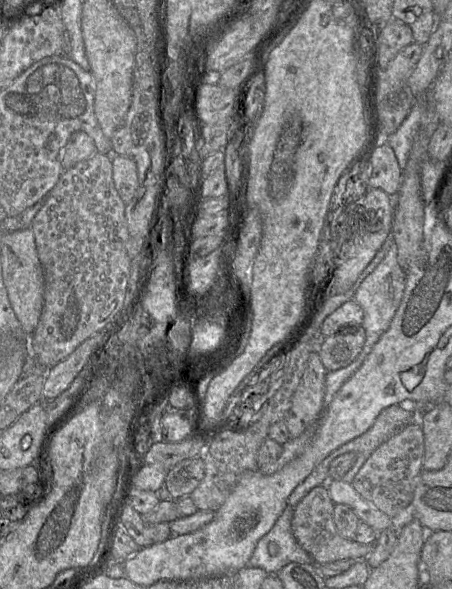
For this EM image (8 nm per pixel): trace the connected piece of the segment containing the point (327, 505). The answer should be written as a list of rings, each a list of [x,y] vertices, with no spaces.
[[[327,485],[313,488],[294,508],[291,529],[295,540],[312,557],[314,563],[326,564],[346,559],[366,561],[373,544],[360,544],[340,536],[334,524],[333,511],[334,503]]]

